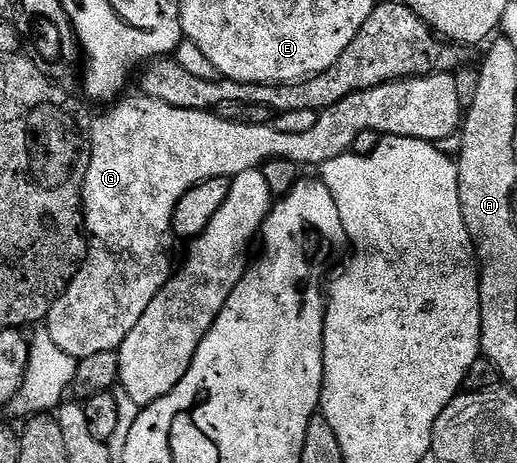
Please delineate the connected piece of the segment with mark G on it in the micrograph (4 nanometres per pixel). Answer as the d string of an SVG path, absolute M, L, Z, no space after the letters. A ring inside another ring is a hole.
M450 73L444 75L418 75L414 79L397 79L395 83L385 83L379 87L364 89L360 93L352 93L348 97L344 97L344 101L340 101L336 105L329 107L327 111L321 112L316 125L313 125L312 129L300 133L278 132L273 125L265 123L224 121L217 113L176 109L172 105L164 105L164 101L159 99L153 99L141 93L135 95L135 99L123 98L121 101L115 102L111 106L115 106L111 111L104 112L99 119L95 118L90 124L90 160L86 166L86 176L82 186L82 213L84 216L84 231L88 236L88 246L78 271L74 275L74 280L66 286L66 291L54 302L52 309L46 314L44 320L44 330L50 334L52 341L56 341L56 345L60 345L60 349L64 349L64 353L68 353L76 360L92 357L92 353L117 351L122 346L124 337L128 337L128 333L132 333L132 329L136 329L136 321L140 321L140 317L144 317L144 309L148 309L148 305L152 305L152 301L160 293L160 289L166 284L167 279L170 278L172 266L170 267L170 259L166 256L166 235L169 236L171 234L170 222L174 216L174 210L180 201L180 197L184 197L184 193L188 193L188 189L192 189L209 179L233 177L245 171L261 168L262 164L267 163L269 159L292 161L302 169L306 169L306 166L318 169L321 168L322 164L332 161L332 157L340 157L347 154L351 150L353 142L356 141L356 136L365 130L375 130L381 137L388 135L412 137L413 139L423 139L438 145L443 142L441 139L448 138L453 131L455 134L461 128L464 118L464 104L460 101L459 95L456 94L456 81L454 80L454 75Z

